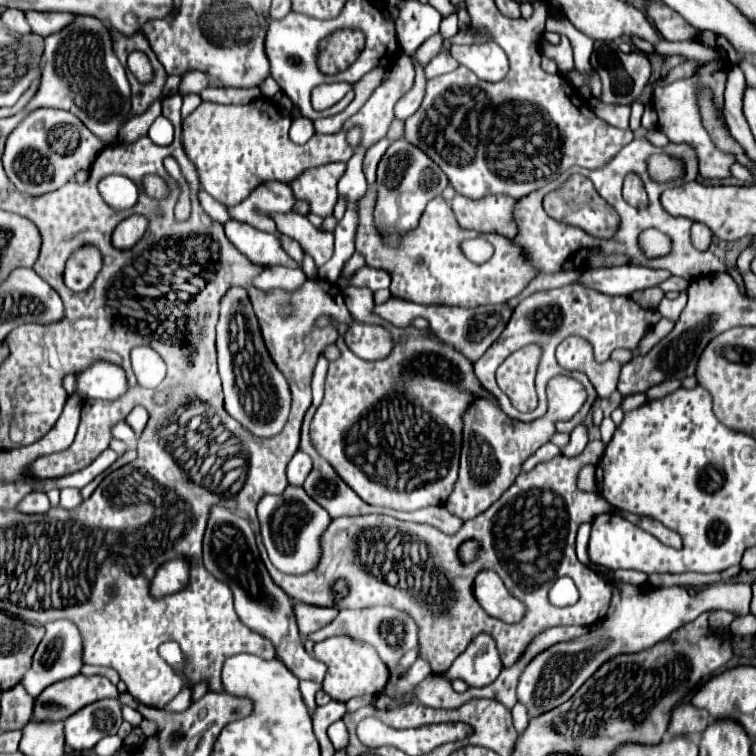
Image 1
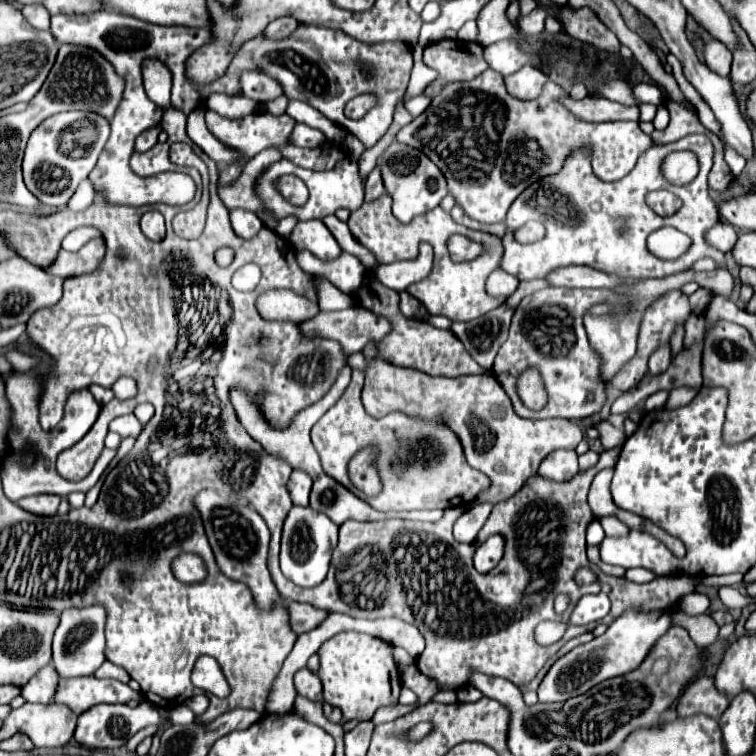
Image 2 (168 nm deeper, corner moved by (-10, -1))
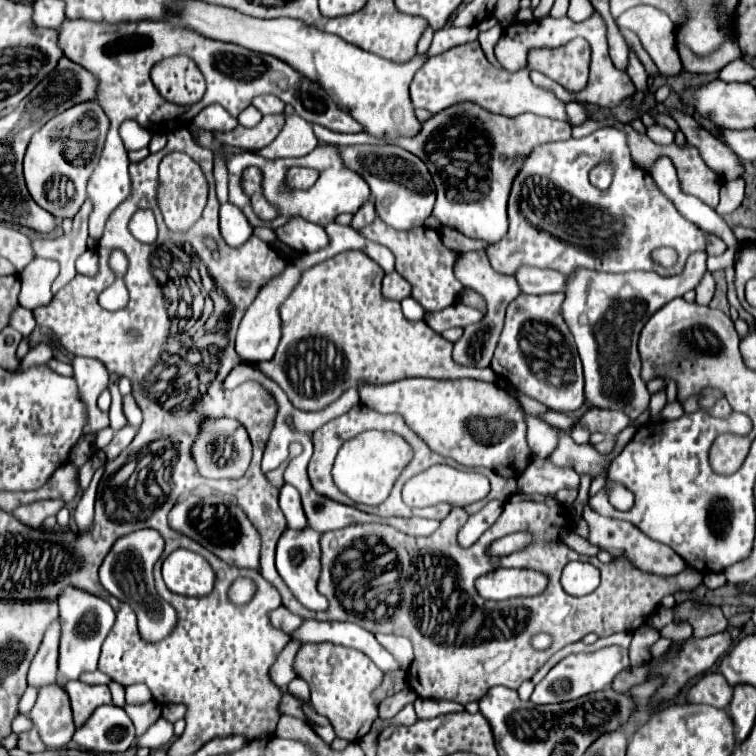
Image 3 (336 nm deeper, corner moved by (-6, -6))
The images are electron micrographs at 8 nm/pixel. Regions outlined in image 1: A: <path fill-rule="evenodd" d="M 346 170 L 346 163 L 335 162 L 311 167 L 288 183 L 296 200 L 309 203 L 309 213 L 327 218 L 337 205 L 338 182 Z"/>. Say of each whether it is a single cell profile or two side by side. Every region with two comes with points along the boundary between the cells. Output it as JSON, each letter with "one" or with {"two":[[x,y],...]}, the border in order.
{"A":"one"}

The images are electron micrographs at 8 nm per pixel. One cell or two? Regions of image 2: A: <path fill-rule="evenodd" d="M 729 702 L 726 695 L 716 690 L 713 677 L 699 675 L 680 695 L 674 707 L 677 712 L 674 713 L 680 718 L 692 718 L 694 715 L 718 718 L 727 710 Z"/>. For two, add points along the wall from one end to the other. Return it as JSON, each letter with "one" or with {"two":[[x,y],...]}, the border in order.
{"A":"one"}

